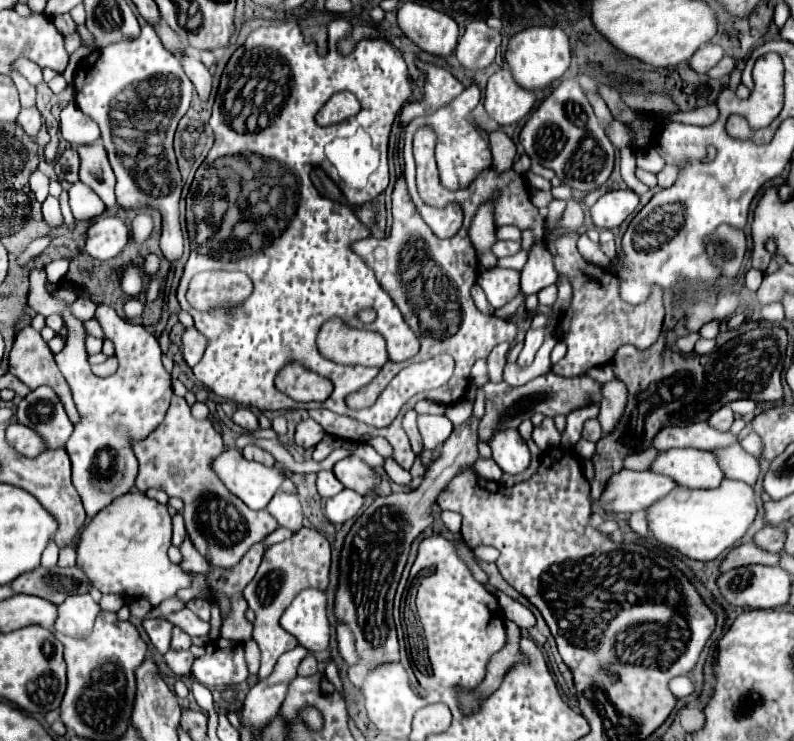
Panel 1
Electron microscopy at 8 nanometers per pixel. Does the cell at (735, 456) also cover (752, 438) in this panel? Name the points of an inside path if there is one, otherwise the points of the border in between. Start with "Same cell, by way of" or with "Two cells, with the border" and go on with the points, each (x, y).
Two cells, with the border (739, 443), (742, 445), (742, 448), (746, 452), (749, 452), (753, 457), (756, 457), (758, 460), (760, 460)

